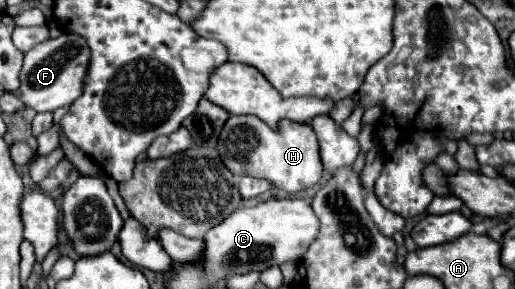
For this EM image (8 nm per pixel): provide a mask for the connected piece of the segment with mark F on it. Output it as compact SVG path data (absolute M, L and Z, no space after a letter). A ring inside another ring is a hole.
M60 34L54 40L46 40L24 54L24 66L20 72L20 92L26 108L36 112L54 112L56 108L70 106L80 94L86 80L86 68L90 62L90 46L82 36Z

